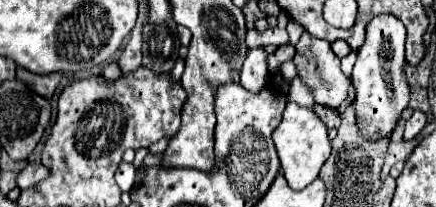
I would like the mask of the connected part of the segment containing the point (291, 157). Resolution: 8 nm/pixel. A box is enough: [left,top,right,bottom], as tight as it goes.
[273,103,331,191]

